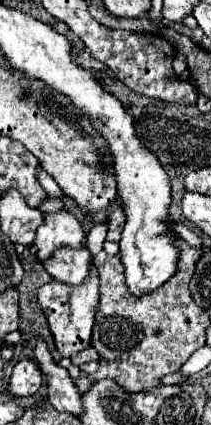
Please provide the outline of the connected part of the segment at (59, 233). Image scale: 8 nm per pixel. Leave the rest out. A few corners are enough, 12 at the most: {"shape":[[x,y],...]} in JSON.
{"shape":[[46,214],[34,244],[38,262],[58,248],[80,250],[84,232],[76,216]]}

